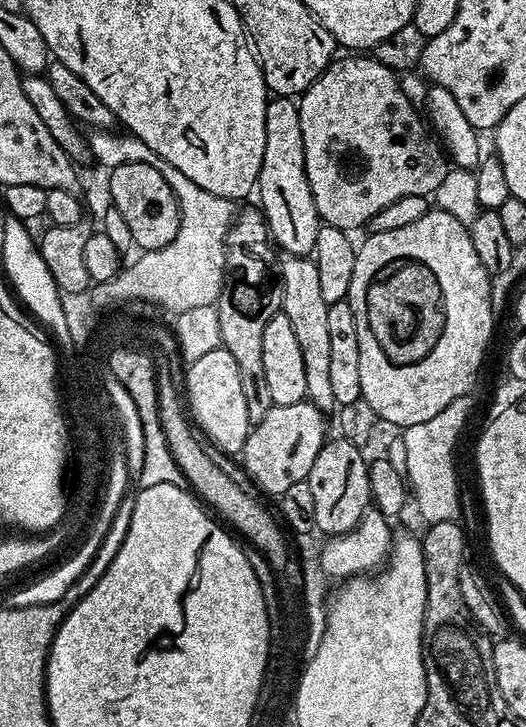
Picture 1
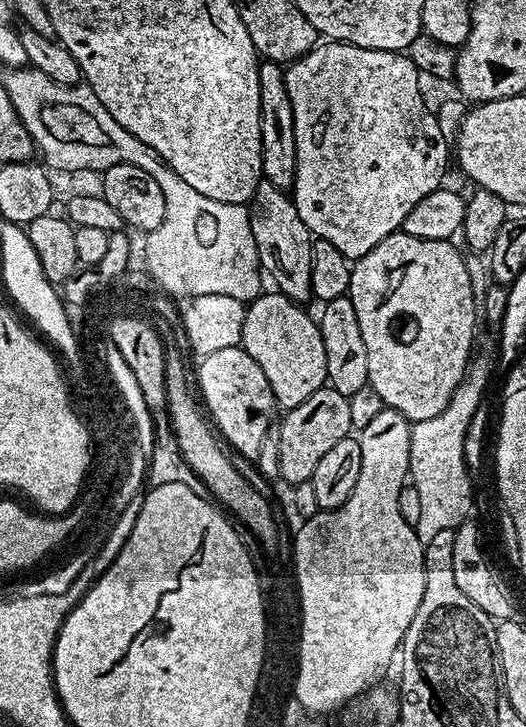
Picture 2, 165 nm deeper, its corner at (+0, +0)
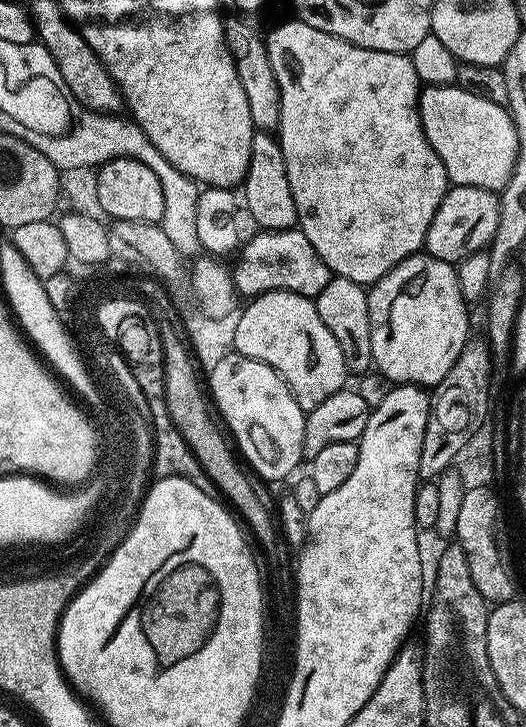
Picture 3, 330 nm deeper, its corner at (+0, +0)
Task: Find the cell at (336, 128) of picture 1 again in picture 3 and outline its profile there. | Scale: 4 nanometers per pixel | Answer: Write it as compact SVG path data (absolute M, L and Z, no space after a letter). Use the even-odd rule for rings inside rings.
M291 19L282 21L272 33L267 33L266 43L270 54L270 66L274 66L274 78L278 78L278 90L282 94L278 139L282 146L282 154L286 158L286 178L290 178L290 194L294 194L298 227L306 234L306 238L310 238L310 246L318 250L318 258L326 262L333 276L350 278L350 282L371 286L377 284L398 262L402 262L407 256L417 255L423 249L426 230L430 230L434 210L438 210L442 198L450 187L446 166L442 166L442 158L434 154L434 146L430 146L422 130L420 121L422 85L414 70L411 55L354 46L322 30L314 30L314 26L310 26L302 19Z

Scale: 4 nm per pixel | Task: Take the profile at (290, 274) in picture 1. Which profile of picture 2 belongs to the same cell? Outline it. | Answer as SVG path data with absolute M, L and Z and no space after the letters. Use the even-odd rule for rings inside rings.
M261 182L256 187L250 207L250 230L254 234L254 246L258 246L258 258L261 269L272 275L278 291L297 302L311 301L312 283L312 241L314 239L308 227L298 218L298 210L287 191L275 188L273 184Z

